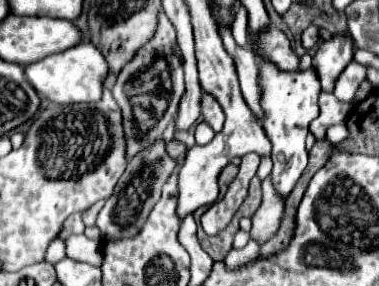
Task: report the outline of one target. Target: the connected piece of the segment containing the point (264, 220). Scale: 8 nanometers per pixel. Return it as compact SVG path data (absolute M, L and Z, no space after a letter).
M268 178L262 180L262 202L252 216L250 238L261 245L268 242L280 227L282 212L284 202L280 202L280 198L272 194L272 182L268 182Z

